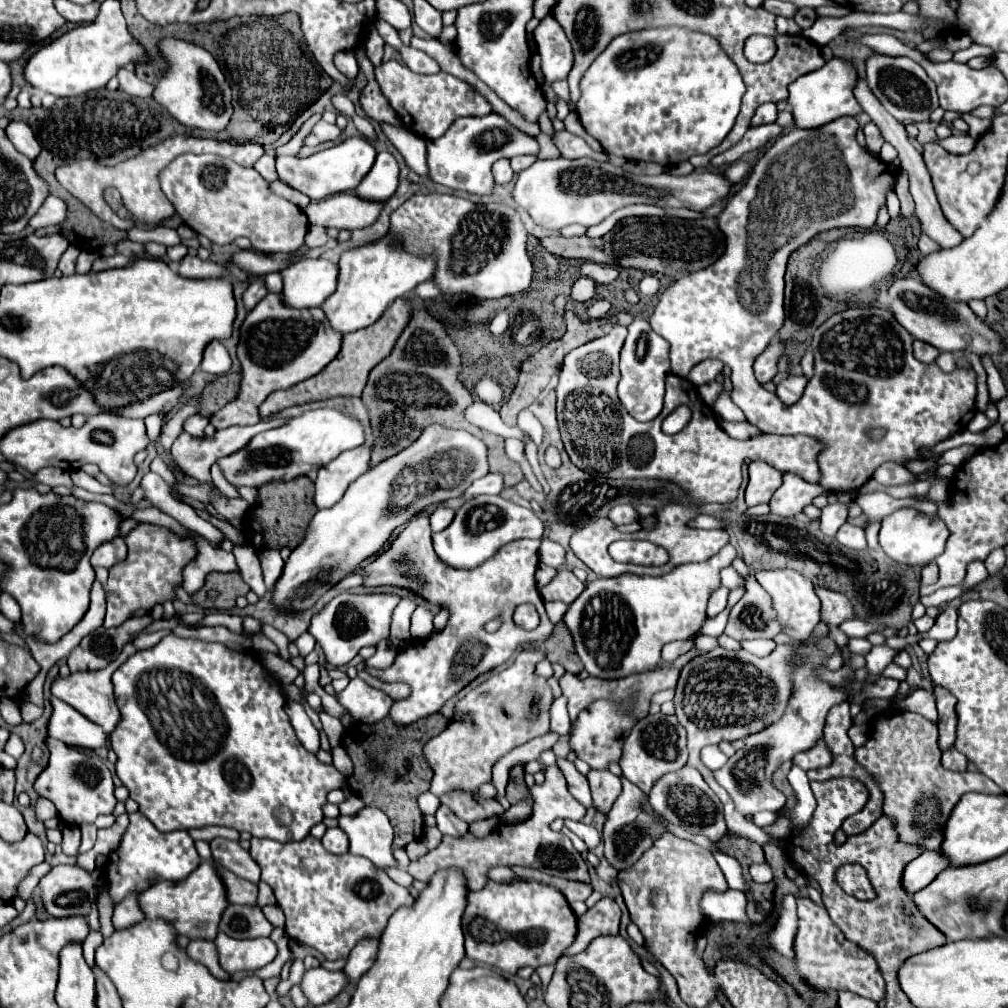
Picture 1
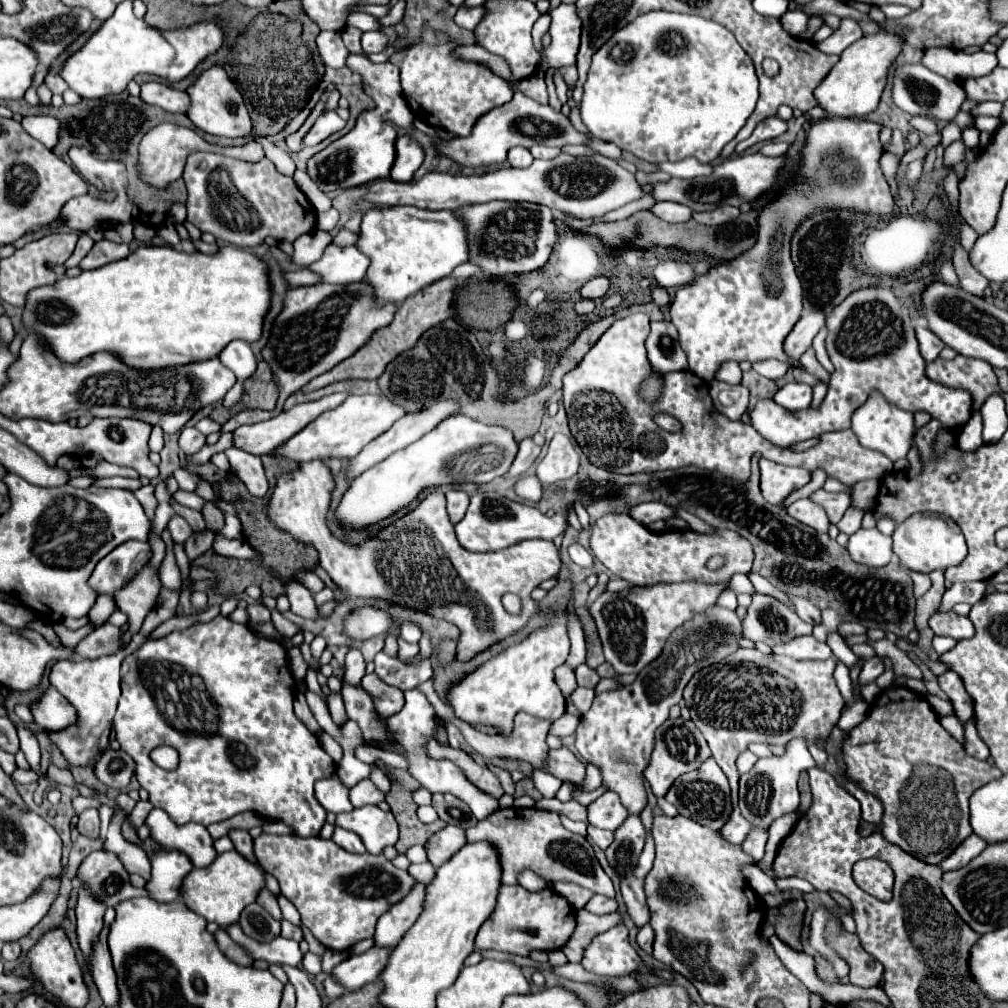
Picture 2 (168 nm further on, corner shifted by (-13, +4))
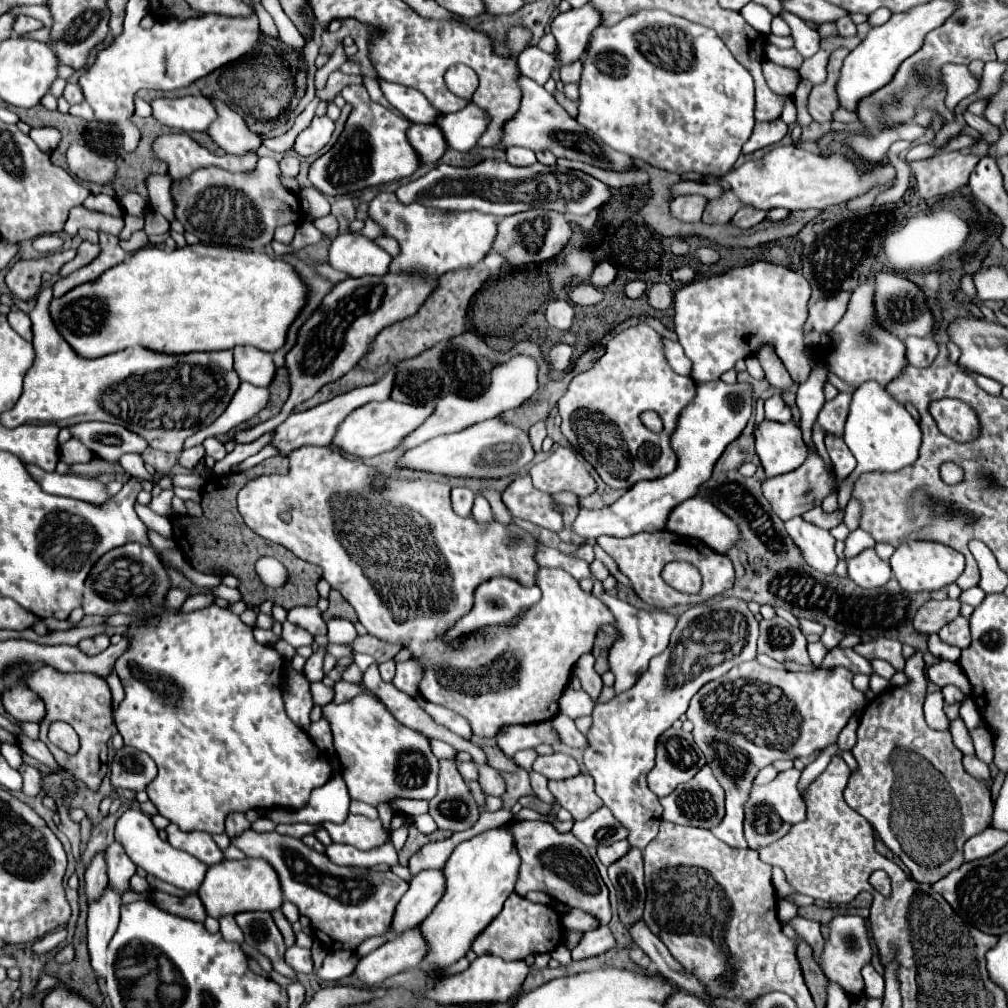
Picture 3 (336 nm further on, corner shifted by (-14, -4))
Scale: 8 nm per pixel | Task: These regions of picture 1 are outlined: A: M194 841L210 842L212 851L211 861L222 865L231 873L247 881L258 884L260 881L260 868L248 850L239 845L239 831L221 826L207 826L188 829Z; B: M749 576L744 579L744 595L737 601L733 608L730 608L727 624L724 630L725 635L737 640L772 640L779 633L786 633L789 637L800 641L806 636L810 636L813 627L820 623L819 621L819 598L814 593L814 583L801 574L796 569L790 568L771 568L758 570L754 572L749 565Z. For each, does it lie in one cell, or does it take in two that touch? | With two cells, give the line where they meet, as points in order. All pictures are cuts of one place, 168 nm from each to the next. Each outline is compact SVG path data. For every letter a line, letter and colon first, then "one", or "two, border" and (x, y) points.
A: two, border (210, 842), (217, 836), (238, 842)
B: two, border (754, 572), (753, 576), (756, 581), (769, 596), (771, 608), (782, 631)

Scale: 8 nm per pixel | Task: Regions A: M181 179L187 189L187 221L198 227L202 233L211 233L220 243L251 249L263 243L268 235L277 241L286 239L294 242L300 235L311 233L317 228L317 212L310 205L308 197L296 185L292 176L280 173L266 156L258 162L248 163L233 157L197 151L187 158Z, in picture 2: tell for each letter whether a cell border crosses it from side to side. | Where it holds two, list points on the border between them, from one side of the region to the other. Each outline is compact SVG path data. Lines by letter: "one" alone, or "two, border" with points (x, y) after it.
A: one

